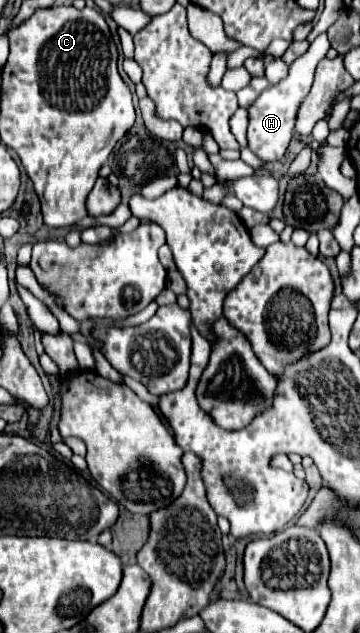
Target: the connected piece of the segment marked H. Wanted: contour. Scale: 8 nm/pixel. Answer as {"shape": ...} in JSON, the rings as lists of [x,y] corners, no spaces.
{"shape":[[[317,36],[309,50],[299,56],[291,66],[289,66],[289,76],[279,82],[277,86],[269,86],[259,100],[249,108],[249,128],[247,128],[247,148],[257,154],[263,162],[275,162],[281,160],[291,138],[293,138],[293,122],[297,114],[297,106],[301,98],[309,92],[309,86],[313,82],[313,70],[321,58],[325,58],[327,50],[331,48],[327,36]]]}

